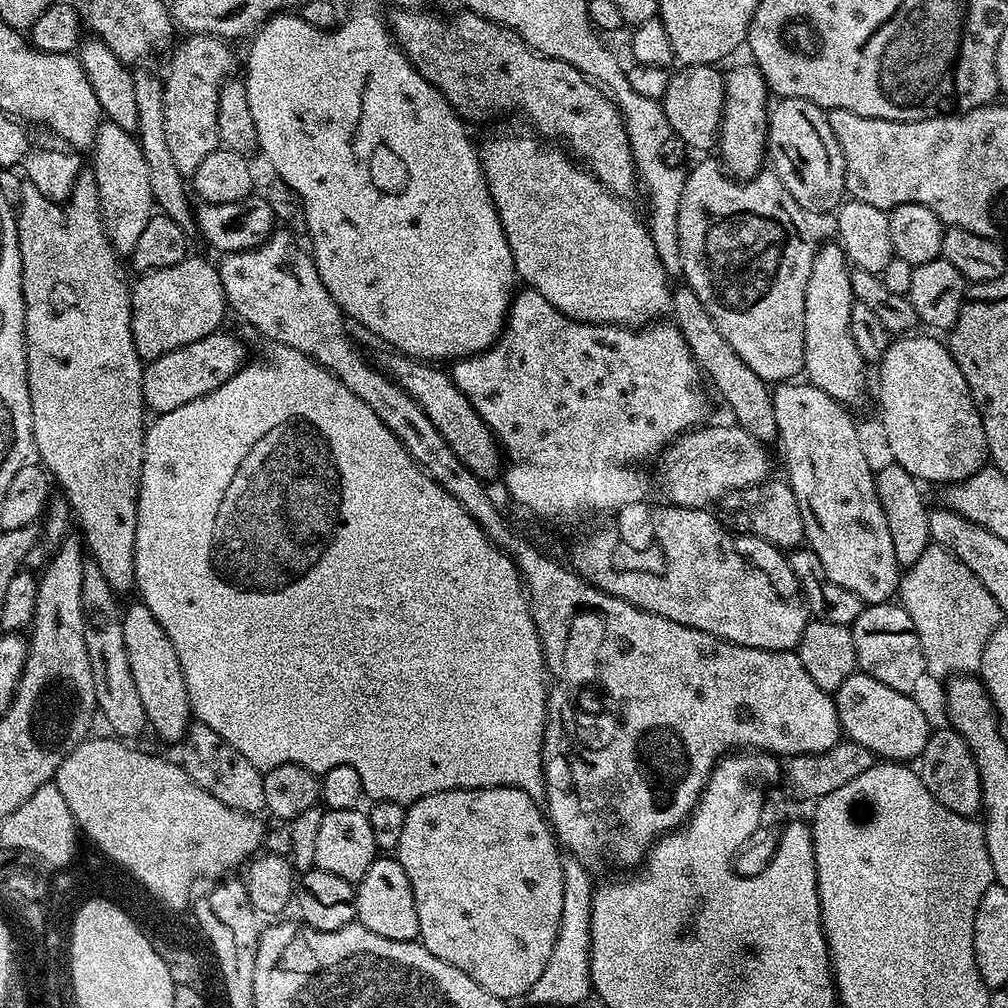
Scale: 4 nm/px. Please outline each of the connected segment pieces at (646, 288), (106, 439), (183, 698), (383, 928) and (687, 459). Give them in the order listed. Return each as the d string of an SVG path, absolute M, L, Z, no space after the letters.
M500 132L497 136L490 137L484 145L481 143L478 148L480 164L484 168L484 177L488 183L492 201L496 207L496 213L502 222L502 230L506 234L506 242L510 246L510 254L514 258L517 277L527 287L536 288L538 294L542 294L542 298L546 298L546 302L554 305L559 312L566 314L571 320L581 320L584 324L647 326L659 321L661 318L667 317L672 310L673 289L671 287L668 288L670 278L664 273L664 267L658 258L658 250L654 250L654 242L648 233L647 223L641 217L639 220L624 205L627 203L621 197L615 196L610 190L606 190L606 186L602 186L602 182L594 179L587 168L574 162L573 157L567 151L561 150L559 147L537 138L535 135L532 136L519 136L516 132Z
M84 170L77 179L73 194L65 204L48 201L31 186L25 187L22 202L16 212L18 246L22 258L22 294L24 295L24 345L28 355L28 385L32 403L32 443L35 451L40 452L39 463L50 473L51 479L60 483L59 491L68 499L71 515L76 515L80 523L79 531L90 558L100 570L106 582L118 594L132 592L136 587L134 554L136 553L136 519L138 518L138 498L140 497L140 475L144 457L144 434L146 431L146 409L142 394L142 378L145 365L140 359L132 337L132 290L130 280L124 277L121 257L116 255L108 235L104 232L104 220L100 217L100 199L96 175Z
M135 602L123 609L122 634L126 638L126 658L130 658L130 674L134 674L134 682L138 685L138 698L142 698L142 707L146 709L148 728L156 731L168 744L179 745L185 734L188 733L188 725L193 723L192 707L186 690L186 678L182 674L182 662L178 662L178 650L174 650L174 642L162 630L158 618L150 612L143 602Z
M388 854L381 855L372 863L370 870L366 870L364 877L355 885L355 890L356 920L366 926L366 930L374 930L374 934L382 934L382 938L398 942L419 937L418 910L410 878L406 878L406 870L402 870L399 859Z
M735 422L729 424L716 424L713 428L700 426L695 430L683 432L676 437L659 457L660 462L660 484L664 492L669 496L673 505L681 508L703 508L707 509L708 504L715 502L719 496L727 492L739 493L748 487L761 485L769 479L768 471L772 468L772 460L768 457L769 449L761 444L760 440L748 433L744 428Z

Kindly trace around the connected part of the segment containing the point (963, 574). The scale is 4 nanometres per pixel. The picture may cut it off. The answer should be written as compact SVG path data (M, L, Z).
M939 546L927 548L901 575L898 600L914 622L929 677L975 673L990 634L1002 623L1000 607L990 590L953 552Z

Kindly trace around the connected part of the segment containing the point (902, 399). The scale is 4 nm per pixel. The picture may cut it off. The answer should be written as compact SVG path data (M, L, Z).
M904 334L893 339L892 345L886 350L886 354L880 359L878 371L880 371L880 424L884 427L884 440L888 443L888 448L892 451L891 459L902 466L911 476L916 477L921 482L933 480L939 486L947 486L957 480L964 480L968 476L973 476L986 464L986 445L984 443L984 427L980 421L978 410L974 406L972 396L966 386L966 378L962 370L958 370L958 362L954 362L952 353L945 341L935 340L932 336L912 336L916 334Z

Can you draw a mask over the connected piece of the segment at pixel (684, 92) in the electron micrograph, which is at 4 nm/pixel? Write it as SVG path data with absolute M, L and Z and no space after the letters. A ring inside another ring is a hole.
M690 64L673 71L668 77L666 94L663 98L664 113L672 127L672 135L688 148L704 152L717 143L720 123L724 113L725 73L711 64Z

